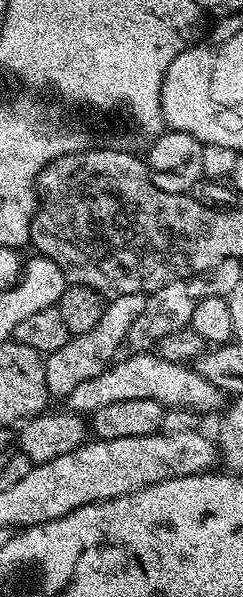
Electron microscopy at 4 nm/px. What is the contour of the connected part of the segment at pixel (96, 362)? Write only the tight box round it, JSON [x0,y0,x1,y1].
[44,294,148,400]

